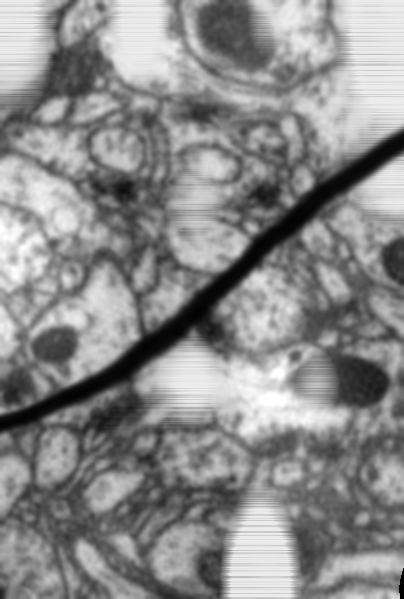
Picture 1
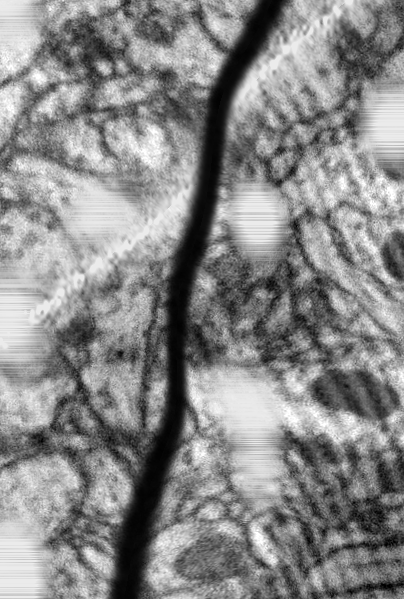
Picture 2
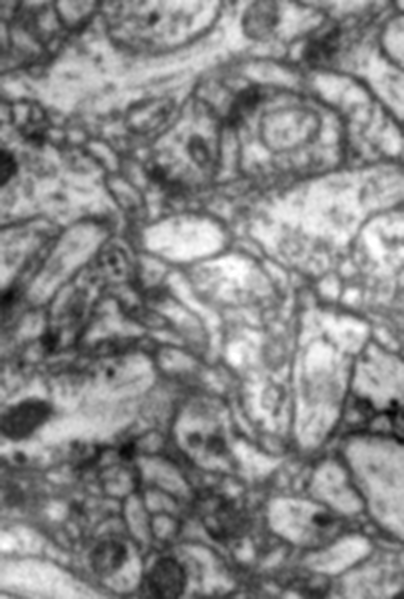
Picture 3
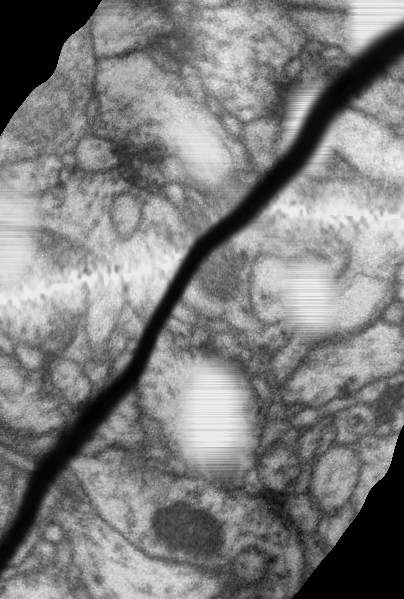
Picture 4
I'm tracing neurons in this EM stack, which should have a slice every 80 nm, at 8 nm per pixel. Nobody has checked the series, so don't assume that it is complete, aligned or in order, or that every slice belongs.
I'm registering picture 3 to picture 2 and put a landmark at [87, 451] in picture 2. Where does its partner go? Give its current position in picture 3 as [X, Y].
[348, 443]

